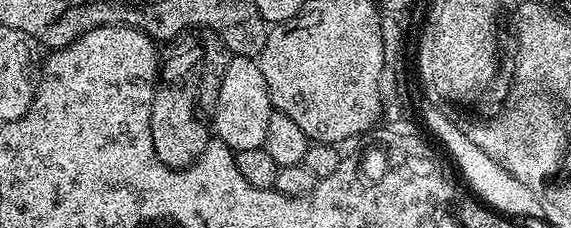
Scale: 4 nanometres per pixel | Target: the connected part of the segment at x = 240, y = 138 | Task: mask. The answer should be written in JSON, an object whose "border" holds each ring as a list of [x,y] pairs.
{"border":[[[233,56],[231,63],[222,76],[221,87],[215,109],[211,110],[211,128],[216,128],[215,136],[226,143],[236,153],[263,148],[266,139],[266,123],[270,123],[273,113],[272,100],[266,87],[266,79],[262,79],[259,64],[250,57]]]}

